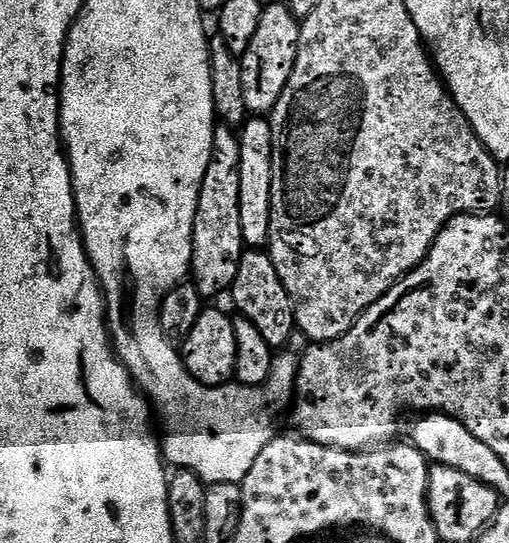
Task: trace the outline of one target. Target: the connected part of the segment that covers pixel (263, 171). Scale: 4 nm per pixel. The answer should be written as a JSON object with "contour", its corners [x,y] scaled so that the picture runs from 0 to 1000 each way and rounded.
{"contour":[[[489,217],[470,238],[470,409],[483,451],[513,460],[532,431],[532,328],[536,326],[536,249],[527,219]]]}

